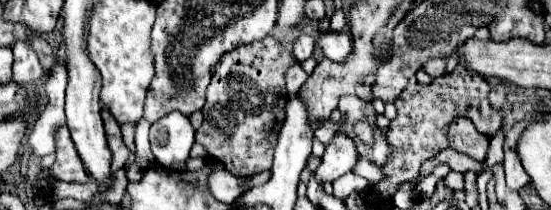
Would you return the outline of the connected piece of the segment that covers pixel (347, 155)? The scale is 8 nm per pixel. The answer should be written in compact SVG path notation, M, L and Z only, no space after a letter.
M336 133L334 139L326 145L324 157L320 167L316 169L316 179L320 185L324 185L326 181L334 183L338 177L346 175L352 171L352 167L356 165L356 145L350 137Z

